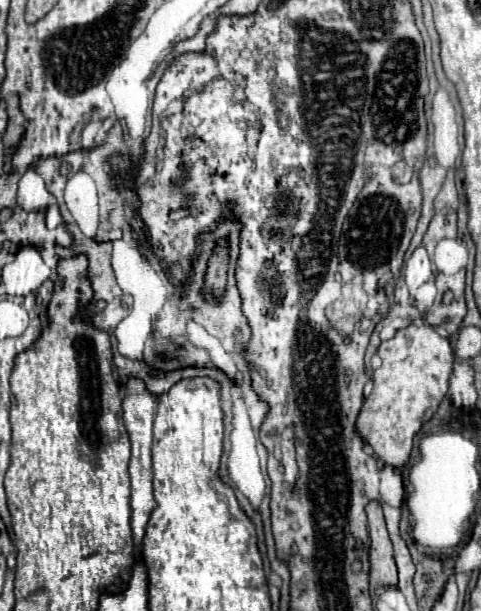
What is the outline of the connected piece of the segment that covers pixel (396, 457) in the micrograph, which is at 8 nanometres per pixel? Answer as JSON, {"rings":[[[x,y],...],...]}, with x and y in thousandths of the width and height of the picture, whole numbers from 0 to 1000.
{"rings":[[[846,534],[821,553],[792,560],[792,602],[775,609],[775,638],[759,651],[742,684],[746,714],[775,733],[780,746],[817,766],[838,766],[850,753],[859,714],[888,691],[933,635],[942,573],[929,553],[913,550],[900,534]]]}

